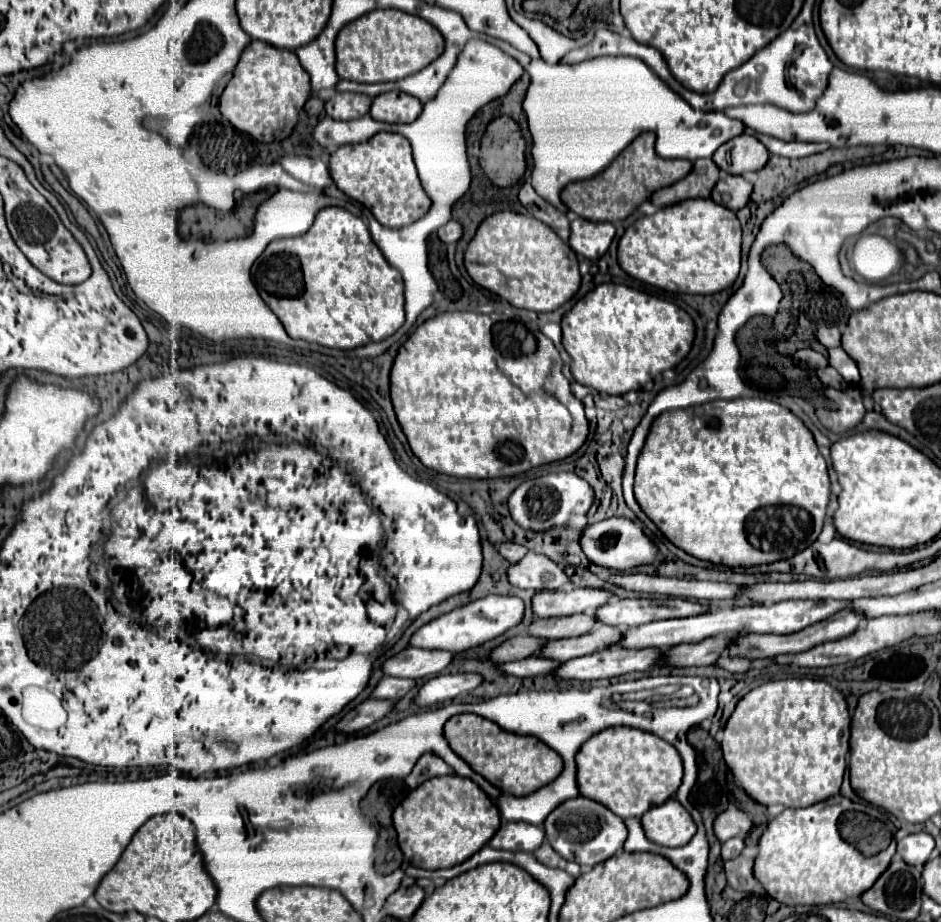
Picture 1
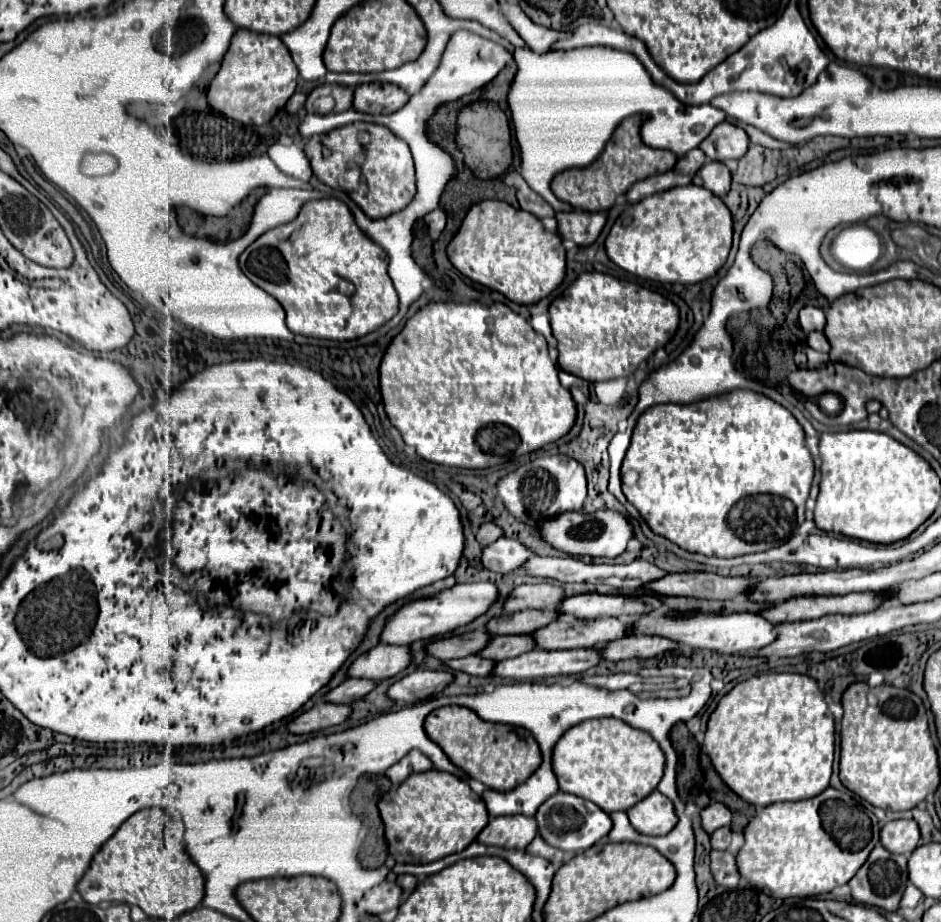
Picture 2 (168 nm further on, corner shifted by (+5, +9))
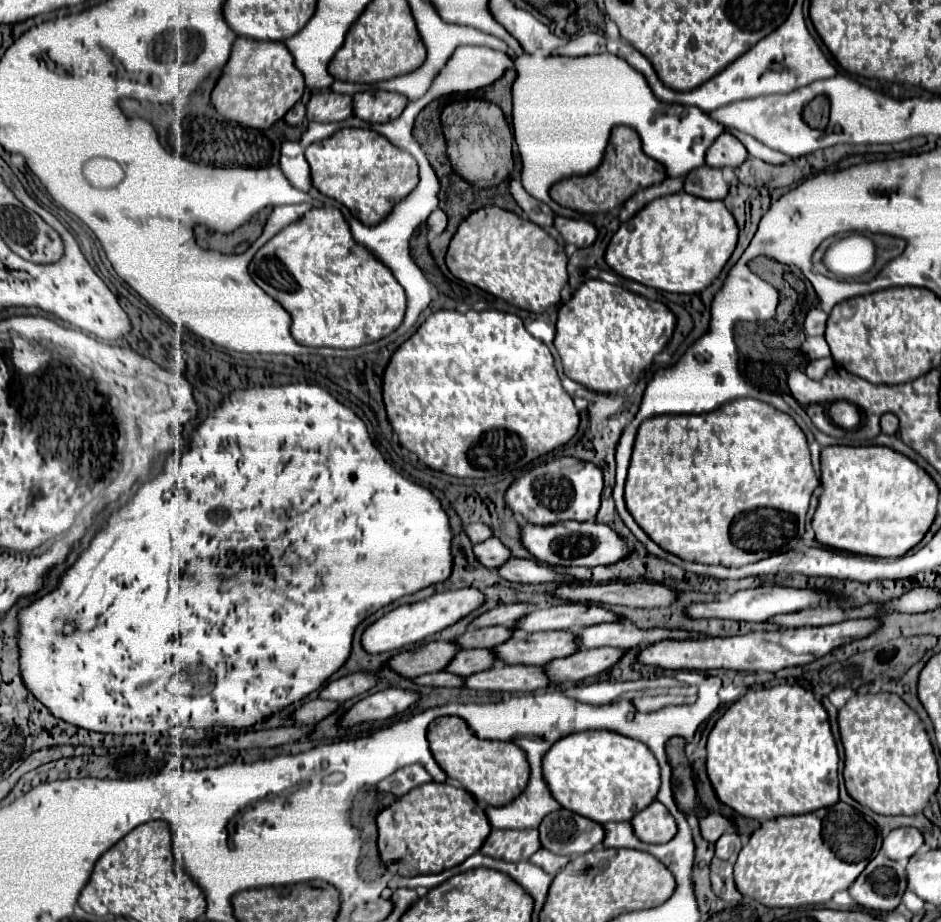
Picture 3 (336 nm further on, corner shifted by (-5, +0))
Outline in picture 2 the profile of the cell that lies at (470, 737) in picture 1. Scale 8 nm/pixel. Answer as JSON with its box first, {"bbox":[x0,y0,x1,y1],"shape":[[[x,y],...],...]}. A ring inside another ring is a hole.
{"bbox":[424,707,540,791],"shape":[[[466,707],[434,709],[424,721],[424,729],[456,767],[460,767],[470,779],[476,779],[494,791],[514,789],[516,785],[524,783],[540,765],[540,749],[530,733],[508,725],[482,721]]]}

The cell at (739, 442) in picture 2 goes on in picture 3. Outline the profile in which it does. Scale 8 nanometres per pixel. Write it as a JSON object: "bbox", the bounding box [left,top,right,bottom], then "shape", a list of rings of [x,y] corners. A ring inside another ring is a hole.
{"bbox":[626,398,820,568],"shape":[[[742,398],[728,402],[720,406],[714,412],[706,414],[660,414],[654,416],[646,422],[640,424],[636,444],[634,444],[634,454],[630,462],[630,474],[626,478],[626,506],[638,526],[664,550],[670,550],[672,554],[680,556],[682,560],[694,560],[702,564],[722,564],[726,568],[738,568],[746,566],[752,562],[760,562],[764,558],[770,558],[774,554],[780,554],[782,550],[788,550],[792,540],[798,540],[804,536],[804,518],[810,506],[812,492],[820,486],[820,480],[816,478],[812,470],[812,460],[810,460],[810,450],[806,442],[806,434],[800,430],[800,426],[794,422],[792,416],[780,412],[778,408],[754,400],[754,398]]]}

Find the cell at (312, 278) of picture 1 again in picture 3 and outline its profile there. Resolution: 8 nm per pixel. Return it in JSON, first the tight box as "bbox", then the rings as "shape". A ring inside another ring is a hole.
{"bbox":[250,208,406,348],"shape":[[[312,208],[298,222],[286,226],[278,236],[266,242],[250,262],[252,280],[292,316],[292,336],[302,346],[358,348],[392,334],[404,320],[406,296],[392,270],[366,252],[352,238],[350,226],[338,208]]]}

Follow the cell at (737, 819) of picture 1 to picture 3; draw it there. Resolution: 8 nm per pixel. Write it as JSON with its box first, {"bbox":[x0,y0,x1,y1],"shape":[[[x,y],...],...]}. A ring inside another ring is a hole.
{"bbox":[700,812,732,842],"shape":[[[712,812],[712,814],[708,814],[706,818],[700,820],[702,836],[708,842],[716,842],[728,828],[732,828],[732,822],[728,818],[724,818],[722,814],[718,814],[718,812]]]}

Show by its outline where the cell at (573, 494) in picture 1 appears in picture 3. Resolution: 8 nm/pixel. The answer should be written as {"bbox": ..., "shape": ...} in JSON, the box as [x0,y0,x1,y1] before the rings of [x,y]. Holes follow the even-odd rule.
{"bbox":[506,458,602,526],"shape":[[[560,458],[538,468],[532,468],[524,476],[512,482],[506,490],[506,504],[512,512],[520,514],[526,522],[546,526],[564,520],[586,522],[592,520],[600,508],[602,494],[602,470],[592,462],[584,462],[578,458]]]}

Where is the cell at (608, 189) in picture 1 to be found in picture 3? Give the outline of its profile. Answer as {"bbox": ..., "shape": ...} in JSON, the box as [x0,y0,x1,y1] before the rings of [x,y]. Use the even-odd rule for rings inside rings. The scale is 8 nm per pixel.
{"bbox":[550,126,668,214],"shape":[[[616,126],[612,130],[604,162],[598,166],[598,170],[586,176],[572,176],[572,178],[560,180],[558,184],[550,188],[550,196],[560,206],[566,206],[580,214],[602,214],[602,210],[610,212],[622,206],[636,190],[664,182],[666,178],[668,178],[666,168],[642,152],[636,130],[626,128],[626,126]]]}

